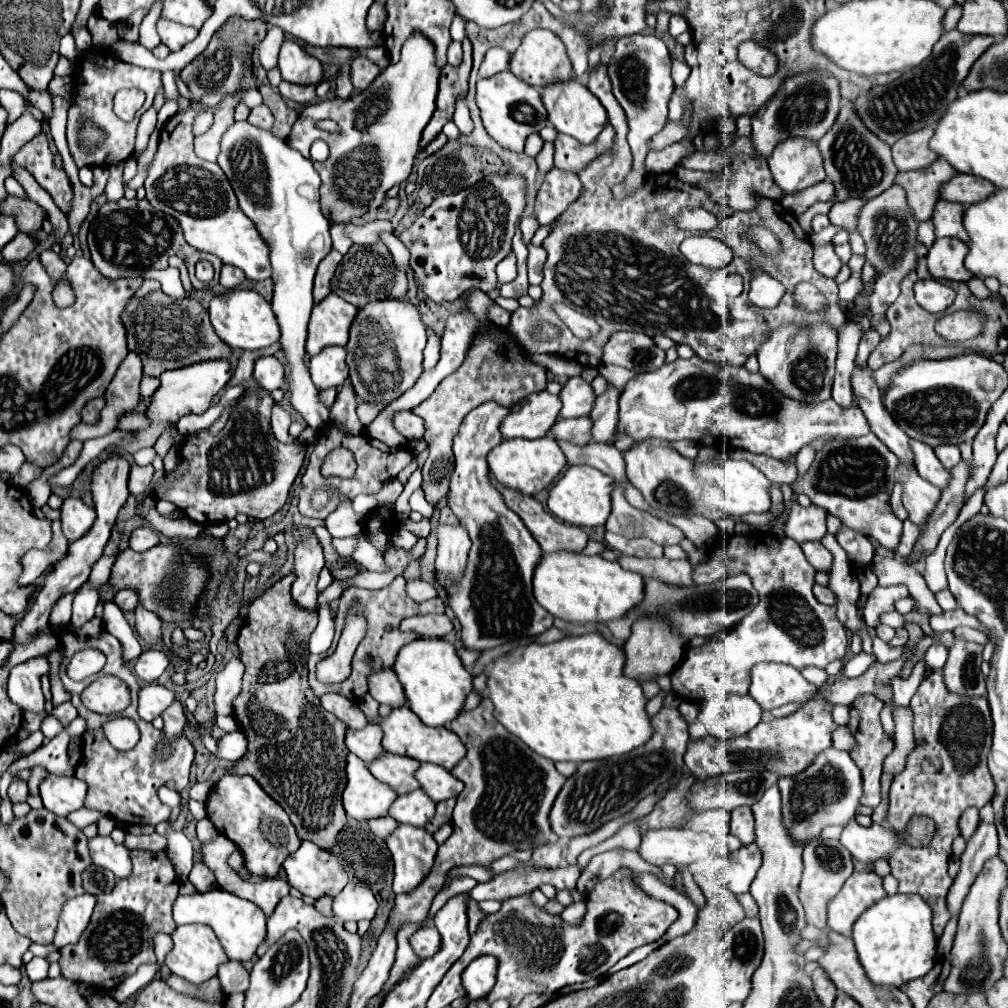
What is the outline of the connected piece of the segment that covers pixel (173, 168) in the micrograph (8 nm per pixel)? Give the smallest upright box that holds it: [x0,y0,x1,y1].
[144,107,272,281]

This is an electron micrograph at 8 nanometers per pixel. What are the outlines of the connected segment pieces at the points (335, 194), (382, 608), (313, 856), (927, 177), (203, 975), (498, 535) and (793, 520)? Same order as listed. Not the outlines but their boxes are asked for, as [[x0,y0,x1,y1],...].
[[286,33,440,221],[308,577,444,701],[284,841,348,899],[894,159,956,221],[166,923,228,985],[448,401,554,651],[781,485,826,541]]

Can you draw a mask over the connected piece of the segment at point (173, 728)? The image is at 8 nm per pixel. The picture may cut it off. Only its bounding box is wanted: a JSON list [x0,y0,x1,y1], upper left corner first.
[162,701,186,737]

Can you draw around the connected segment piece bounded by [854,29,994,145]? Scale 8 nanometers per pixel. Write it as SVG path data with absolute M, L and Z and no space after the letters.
M958 29L944 33L940 41L934 45L932 55L922 61L918 67L906 71L900 79L888 85L876 85L866 95L858 95L854 101L854 109L864 125L884 143L894 145L906 133L918 131L926 125L936 125L936 117L956 99L958 85L968 75L974 61L994 43L992 37L986 35L964 35Z

